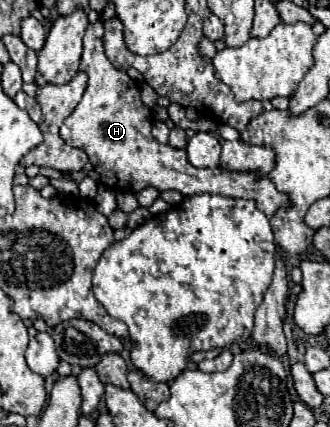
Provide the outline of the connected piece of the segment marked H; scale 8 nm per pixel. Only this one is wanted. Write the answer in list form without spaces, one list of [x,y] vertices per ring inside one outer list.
[[[94,22],[88,26],[84,36],[84,52],[80,58],[80,70],[88,74],[86,92],[76,110],[60,126],[60,136],[66,144],[82,148],[94,170],[100,174],[100,182],[110,190],[140,192],[142,188],[154,186],[160,192],[178,190],[182,196],[194,194],[220,194],[228,198],[248,198],[258,202],[268,218],[276,208],[288,204],[288,196],[278,192],[268,176],[252,176],[250,172],[228,172],[222,168],[196,168],[188,162],[186,150],[160,144],[150,134],[152,110],[140,100],[140,90],[130,76],[110,64],[102,46],[104,26]]]

